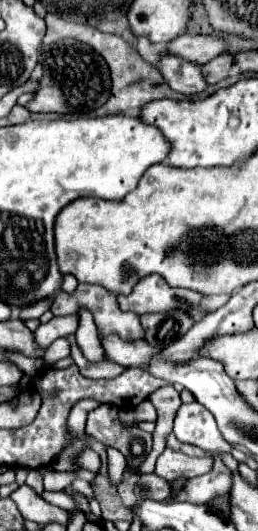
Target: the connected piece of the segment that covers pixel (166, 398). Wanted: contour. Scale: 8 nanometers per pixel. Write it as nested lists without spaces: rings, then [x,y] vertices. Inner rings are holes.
[[[164,385],[160,387],[156,393],[152,393],[148,397],[154,407],[158,409],[158,421],[156,421],[156,431],[152,433],[154,435],[154,447],[152,447],[152,453],[146,457],[146,461],[138,467],[138,471],[141,473],[154,472],[154,463],[158,459],[158,455],[166,449],[166,435],[172,433],[172,421],[174,421],[174,415],[176,415],[176,409],[182,405],[180,401],[180,395],[178,391],[172,387],[172,385]]]

